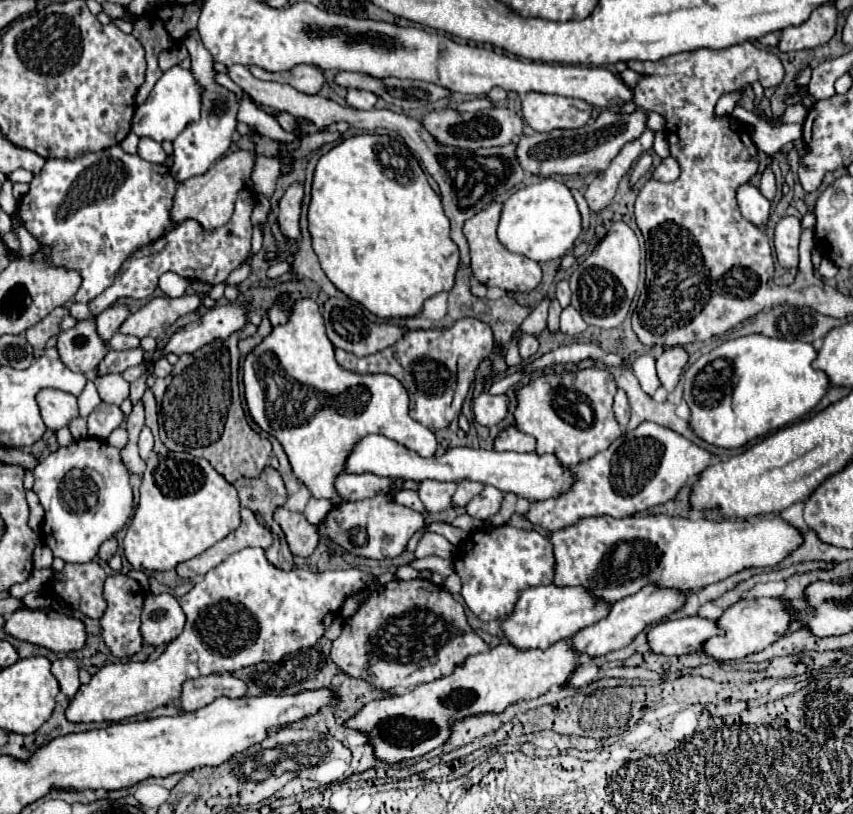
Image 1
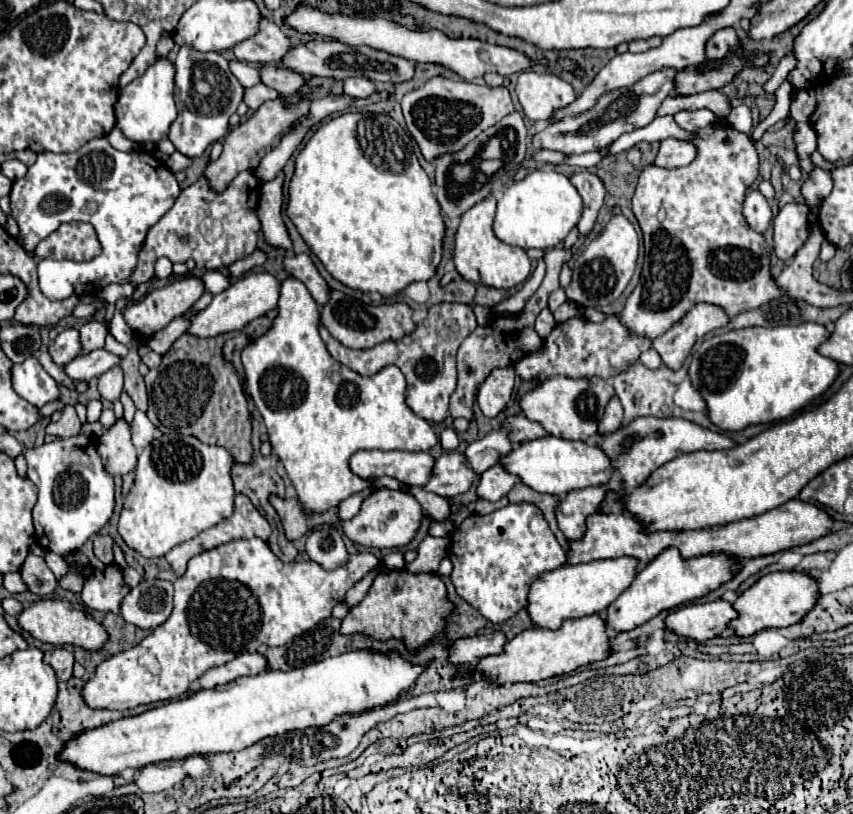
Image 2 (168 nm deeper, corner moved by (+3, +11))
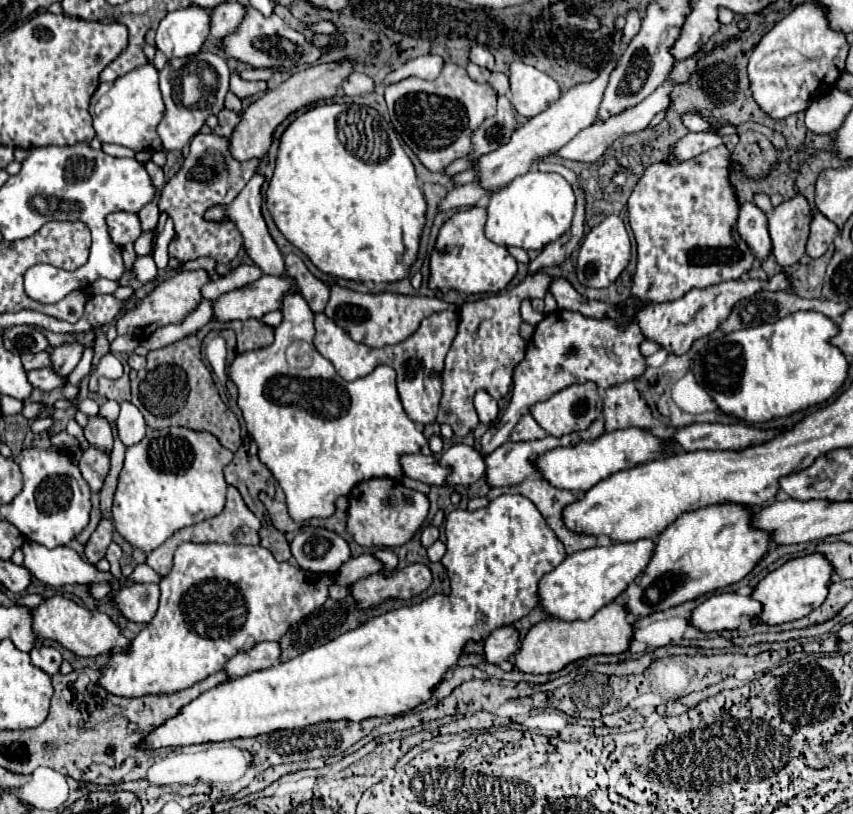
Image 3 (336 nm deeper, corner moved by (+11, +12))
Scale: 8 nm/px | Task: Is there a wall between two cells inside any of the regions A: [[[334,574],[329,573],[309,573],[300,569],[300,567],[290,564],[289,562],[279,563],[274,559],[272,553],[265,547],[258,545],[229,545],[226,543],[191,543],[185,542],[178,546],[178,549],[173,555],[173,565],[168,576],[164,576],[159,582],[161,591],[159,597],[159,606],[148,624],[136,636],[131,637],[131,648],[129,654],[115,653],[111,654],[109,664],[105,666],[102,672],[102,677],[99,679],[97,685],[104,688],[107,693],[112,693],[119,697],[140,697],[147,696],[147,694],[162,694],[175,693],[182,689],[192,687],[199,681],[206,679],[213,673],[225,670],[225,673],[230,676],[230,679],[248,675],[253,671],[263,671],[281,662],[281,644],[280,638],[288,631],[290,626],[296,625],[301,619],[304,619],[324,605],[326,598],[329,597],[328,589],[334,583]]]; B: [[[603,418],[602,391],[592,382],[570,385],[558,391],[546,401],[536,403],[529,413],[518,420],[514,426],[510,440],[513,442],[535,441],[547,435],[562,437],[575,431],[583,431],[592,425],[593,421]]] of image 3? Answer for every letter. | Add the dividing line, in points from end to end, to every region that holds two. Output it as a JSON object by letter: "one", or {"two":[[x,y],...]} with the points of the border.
{"A":{"two":[[278,641],[263,640],[247,650],[239,651],[224,665],[224,669]]},"B":{"two":[[530,412],[531,416],[549,434]]}}

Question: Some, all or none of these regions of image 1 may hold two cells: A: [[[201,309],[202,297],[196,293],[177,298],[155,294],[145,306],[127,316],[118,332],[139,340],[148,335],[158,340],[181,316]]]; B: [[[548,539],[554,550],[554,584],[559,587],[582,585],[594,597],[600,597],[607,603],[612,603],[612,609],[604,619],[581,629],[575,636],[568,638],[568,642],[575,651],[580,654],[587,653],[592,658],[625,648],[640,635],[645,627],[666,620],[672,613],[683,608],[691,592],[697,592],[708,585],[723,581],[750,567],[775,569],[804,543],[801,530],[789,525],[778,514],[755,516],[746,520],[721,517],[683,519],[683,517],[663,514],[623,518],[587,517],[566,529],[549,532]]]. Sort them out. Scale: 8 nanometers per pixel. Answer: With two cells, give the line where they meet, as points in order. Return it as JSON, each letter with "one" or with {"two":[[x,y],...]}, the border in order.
{"A":"one","B":{"two":[[688,593],[675,586],[650,582],[636,592],[628,594],[612,604]]}}

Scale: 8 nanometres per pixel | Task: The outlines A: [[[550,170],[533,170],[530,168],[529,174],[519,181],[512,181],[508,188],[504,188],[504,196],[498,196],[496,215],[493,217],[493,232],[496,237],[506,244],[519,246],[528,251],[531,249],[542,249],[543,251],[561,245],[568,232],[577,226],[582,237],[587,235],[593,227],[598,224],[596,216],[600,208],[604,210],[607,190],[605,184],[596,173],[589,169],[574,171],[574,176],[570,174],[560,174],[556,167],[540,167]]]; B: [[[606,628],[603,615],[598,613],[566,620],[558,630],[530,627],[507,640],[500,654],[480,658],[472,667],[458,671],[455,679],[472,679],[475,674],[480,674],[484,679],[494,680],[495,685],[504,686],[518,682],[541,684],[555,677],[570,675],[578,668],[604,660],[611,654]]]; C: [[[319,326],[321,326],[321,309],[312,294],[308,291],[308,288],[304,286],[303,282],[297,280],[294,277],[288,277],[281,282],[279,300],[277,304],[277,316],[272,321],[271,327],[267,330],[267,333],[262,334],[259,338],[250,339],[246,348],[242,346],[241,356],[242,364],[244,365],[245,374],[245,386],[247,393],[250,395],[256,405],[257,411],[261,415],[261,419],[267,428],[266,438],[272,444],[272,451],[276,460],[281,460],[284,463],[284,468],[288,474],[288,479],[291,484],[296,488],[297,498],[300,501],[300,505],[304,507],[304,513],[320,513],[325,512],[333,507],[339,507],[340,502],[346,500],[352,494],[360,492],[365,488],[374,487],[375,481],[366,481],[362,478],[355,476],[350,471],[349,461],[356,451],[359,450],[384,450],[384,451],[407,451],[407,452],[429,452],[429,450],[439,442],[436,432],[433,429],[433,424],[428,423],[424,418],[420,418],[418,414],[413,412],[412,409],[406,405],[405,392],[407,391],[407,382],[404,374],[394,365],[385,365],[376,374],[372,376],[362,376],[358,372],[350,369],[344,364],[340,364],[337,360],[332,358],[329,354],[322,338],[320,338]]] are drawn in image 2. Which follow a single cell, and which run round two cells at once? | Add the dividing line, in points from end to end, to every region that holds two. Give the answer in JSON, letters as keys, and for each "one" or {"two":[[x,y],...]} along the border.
{"A":{"two":[[569,176],[569,181],[582,200],[582,211],[577,225]]},"B":"one","C":"one"}

